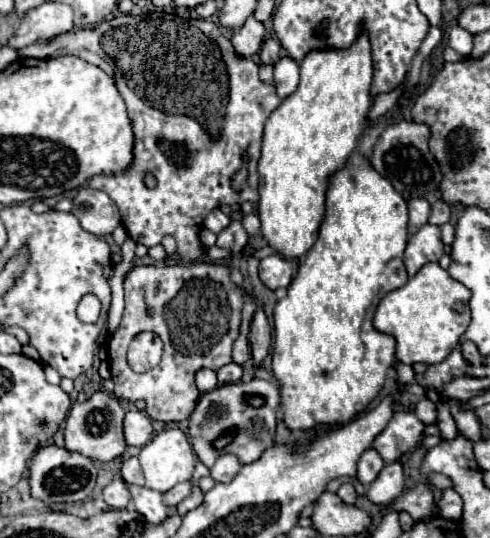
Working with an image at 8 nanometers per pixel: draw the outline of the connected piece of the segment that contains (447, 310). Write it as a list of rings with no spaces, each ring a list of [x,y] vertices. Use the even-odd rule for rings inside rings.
[[[426,263],[426,267],[422,267],[404,287],[390,291],[390,295],[382,299],[374,315],[374,329],[380,333],[388,333],[396,339],[396,359],[398,361],[408,363],[408,365],[418,363],[418,361],[428,363],[428,365],[440,363],[452,353],[452,349],[458,345],[460,335],[466,331],[470,323],[468,301],[470,301],[470,291],[462,283],[454,281],[438,263]]]

